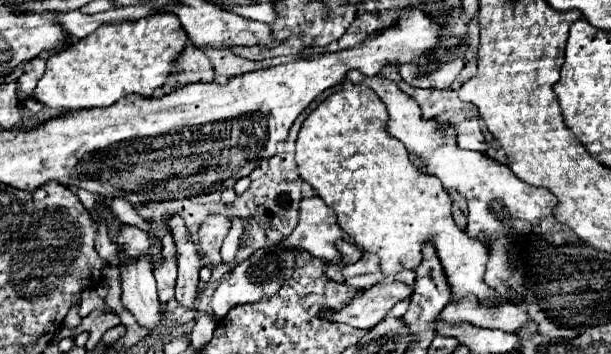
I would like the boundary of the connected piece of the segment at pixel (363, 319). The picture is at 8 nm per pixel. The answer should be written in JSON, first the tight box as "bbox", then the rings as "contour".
{"bbox":[319,282,413,330],"contour":[[[379,282],[371,288],[359,290],[359,294],[353,296],[353,300],[343,308],[323,308],[319,314],[329,322],[343,322],[353,328],[369,330],[385,318],[395,302],[405,300],[411,294],[413,288],[407,288],[401,282]]]}

